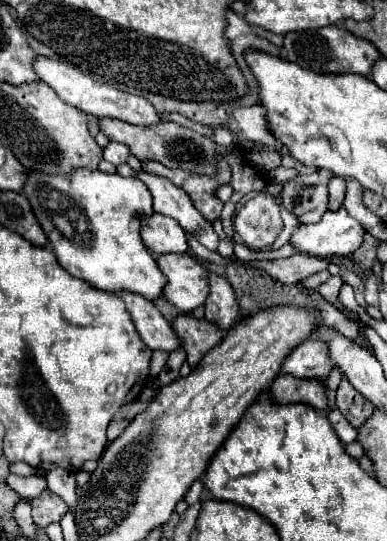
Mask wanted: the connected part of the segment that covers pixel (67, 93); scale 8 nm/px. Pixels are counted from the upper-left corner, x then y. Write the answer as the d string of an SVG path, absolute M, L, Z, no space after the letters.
M37 55L33 61L33 71L35 71L39 81L47 83L59 95L59 99L63 99L65 103L69 103L69 105L73 105L73 107L77 107L89 115L113 117L113 119L121 119L121 121L135 123L135 125L151 125L151 123L159 121L159 113L153 109L153 105L147 99L143 99L139 95L123 93L123 91L113 89L111 85L99 83L93 77L77 71L73 65L59 63L59 61L53 61L49 57Z

